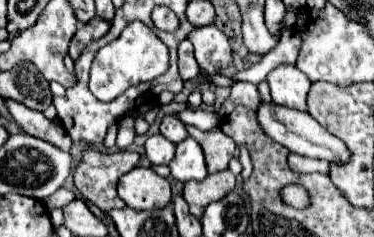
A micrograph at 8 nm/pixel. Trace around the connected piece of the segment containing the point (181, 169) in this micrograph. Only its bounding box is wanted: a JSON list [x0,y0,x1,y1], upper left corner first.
[169,138,207,182]

